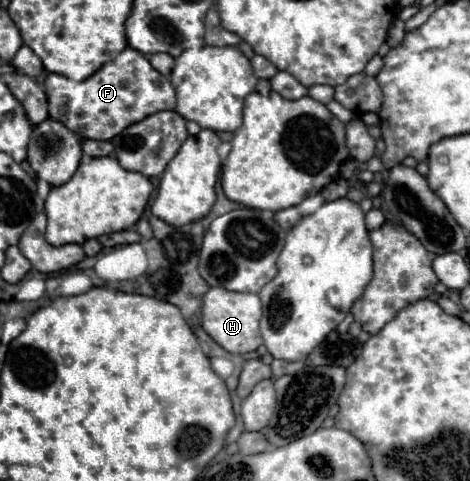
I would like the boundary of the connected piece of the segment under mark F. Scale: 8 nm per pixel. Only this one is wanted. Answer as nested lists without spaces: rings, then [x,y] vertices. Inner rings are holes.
[[[126,47],[86,81],[76,83],[62,75],[48,73],[44,87],[50,105],[50,117],[64,123],[70,131],[74,131],[82,139],[98,139],[98,141],[114,139],[128,125],[138,123],[152,113],[174,109],[176,105],[172,83],[164,79],[148,63],[148,59],[132,47]]]

